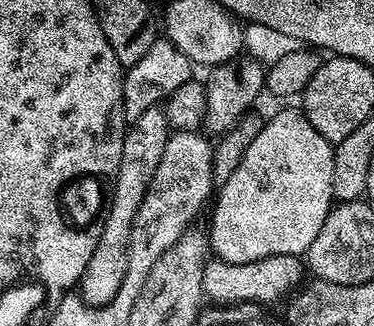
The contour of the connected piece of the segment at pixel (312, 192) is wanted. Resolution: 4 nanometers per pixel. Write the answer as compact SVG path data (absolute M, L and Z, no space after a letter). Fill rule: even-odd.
M294 109L280 110L247 143L238 166L217 190L208 245L219 258L232 264L284 253L305 254L335 204L335 146L308 123L305 113Z

